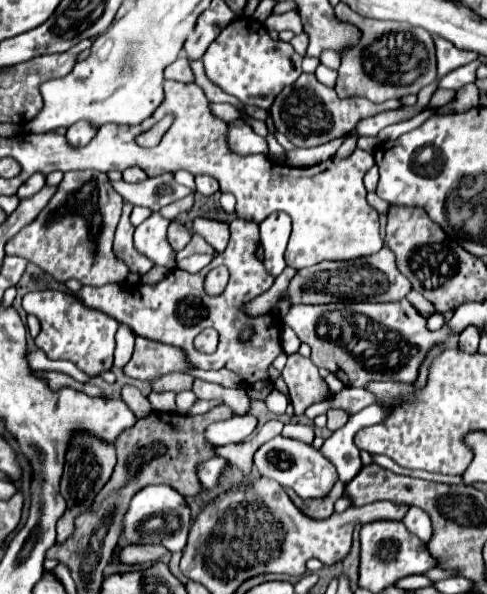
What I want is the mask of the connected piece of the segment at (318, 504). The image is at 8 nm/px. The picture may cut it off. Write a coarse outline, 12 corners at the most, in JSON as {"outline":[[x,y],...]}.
{"outline":[[343,483],[321,499],[301,499],[285,489],[289,499],[313,519],[333,515],[335,501],[343,495]]}

